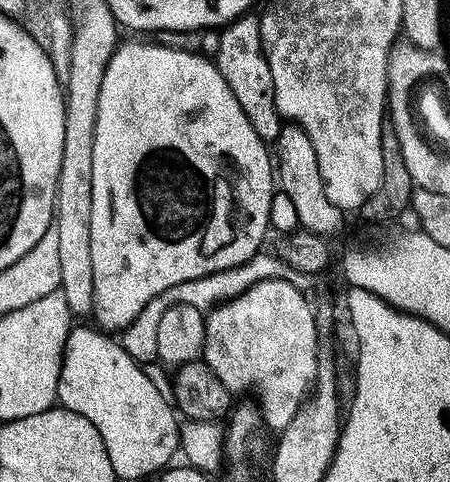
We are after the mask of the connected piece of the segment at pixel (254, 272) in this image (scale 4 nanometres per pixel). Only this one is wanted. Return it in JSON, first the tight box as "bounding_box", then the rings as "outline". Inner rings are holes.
{"bounding_box":[121,252,288,362],"outline":[[[258,252],[252,259],[240,263],[240,267],[232,267],[228,271],[220,271],[207,277],[185,281],[168,291],[164,291],[156,299],[152,299],[146,304],[144,311],[140,311],[140,315],[136,315],[136,319],[132,319],[132,323],[127,329],[121,330],[121,348],[128,350],[135,359],[141,358],[143,362],[150,360],[153,362],[158,355],[156,351],[156,327],[160,327],[160,315],[164,315],[164,311],[170,305],[188,303],[192,307],[206,311],[223,301],[231,301],[233,297],[240,295],[245,289],[256,283],[277,277],[285,278],[288,273],[287,265],[273,252],[266,252]]]}

